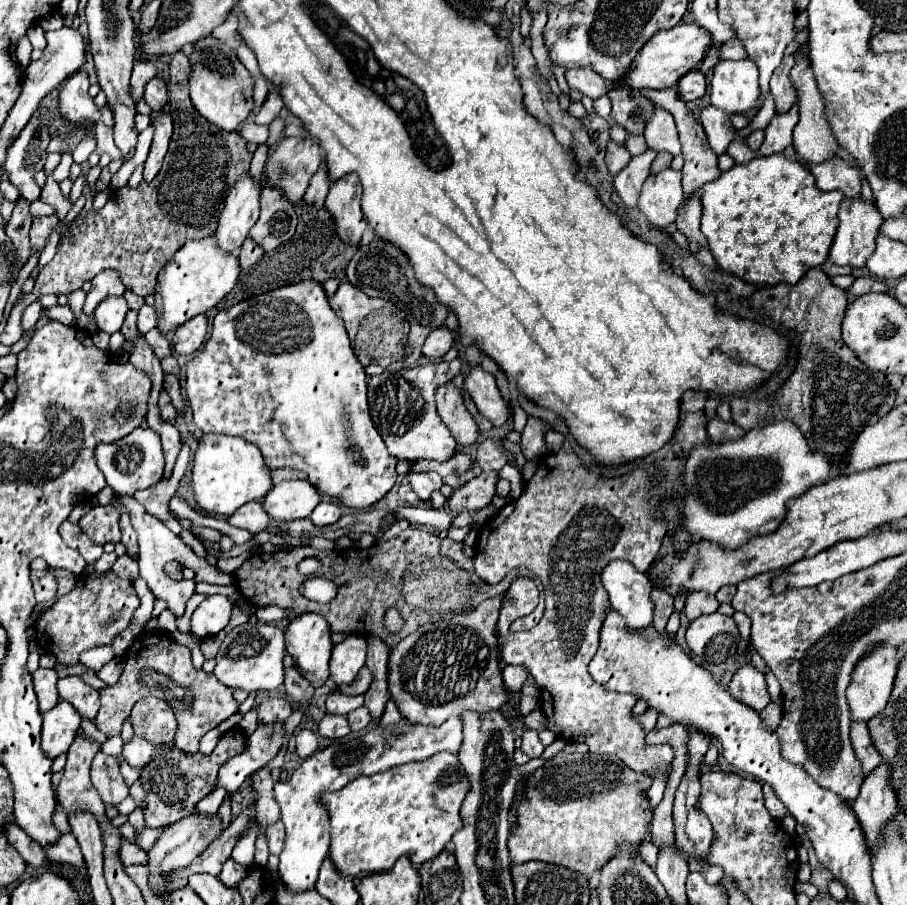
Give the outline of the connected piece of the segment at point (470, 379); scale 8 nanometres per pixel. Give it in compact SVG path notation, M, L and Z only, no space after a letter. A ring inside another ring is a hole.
M473 367L469 371L465 377L465 389L469 391L479 413L487 417L495 427L501 427L509 419L509 407L495 385L495 377L483 371L483 367Z

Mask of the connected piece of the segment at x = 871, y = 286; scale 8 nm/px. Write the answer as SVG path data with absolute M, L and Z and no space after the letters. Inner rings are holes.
M861 277L861 279L855 279L855 283L849 287L849 291L853 295L865 295L865 293L871 293L871 291L879 291L879 293L887 293L889 287L879 281L879 279L871 279L871 277Z

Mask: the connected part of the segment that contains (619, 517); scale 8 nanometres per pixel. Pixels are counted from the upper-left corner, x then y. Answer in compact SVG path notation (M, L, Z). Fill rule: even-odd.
M565 443L559 453L549 455L545 463L539 465L533 479L525 485L525 493L521 493L517 501L507 503L503 509L499 509L495 519L491 517L483 525L479 533L477 555L473 559L475 573L479 575L481 581L489 585L499 583L507 571L517 571L517 573L531 571L543 583L545 599L547 599L543 619L529 631L510 632L511 619L523 617L523 613L531 613L539 602L537 585L529 577L519 575L507 591L507 601L502 605L497 629L499 629L499 637L505 643L501 651L503 661L509 665L525 665L529 673L535 677L537 687L541 689L541 709L549 721L547 729L553 731L557 739L587 743L591 753L617 755L629 769L649 777L655 775L657 771L665 771L665 773L669 771L673 761L673 749L666 744L647 745L645 731L637 715L633 715L633 707L639 701L639 695L605 689L589 675L587 665L597 653L599 631L605 621L605 615L611 609L607 591L601 583L601 571L611 561L625 559L631 561L637 571L645 573L657 559L661 539L665 537L665 523L661 519L663 509L657 507L655 497L649 497L649 489L657 483L655 477L657 477L655 465L649 465L643 469L635 467L631 473L623 477L615 477L599 483L599 477L587 471L581 465L579 457L573 453L571 445Z

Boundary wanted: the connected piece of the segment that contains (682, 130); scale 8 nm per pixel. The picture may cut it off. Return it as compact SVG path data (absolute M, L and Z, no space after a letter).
M677 87L675 89L659 89L659 91L641 91L641 95L645 95L649 101L653 101L655 105L659 107L665 107L675 123L677 123L677 129L679 129L679 139L681 139L681 145L683 145L683 155L685 155L685 165L683 165L683 191L685 195L691 195L695 193L697 189L701 189L705 183L717 179L721 175L719 167L717 167L717 153L709 147L709 141L707 141L707 135L703 131L703 125L695 119L695 115L687 109L685 101L679 97L679 91Z

